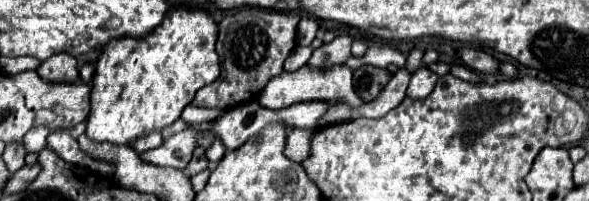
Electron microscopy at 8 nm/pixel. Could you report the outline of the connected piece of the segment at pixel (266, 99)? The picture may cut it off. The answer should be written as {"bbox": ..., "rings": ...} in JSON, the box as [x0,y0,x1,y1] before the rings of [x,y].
{"bbox":[259,65,363,109],"rings":[[[339,65],[335,69],[331,69],[331,73],[319,73],[317,69],[307,69],[307,67],[301,67],[293,73],[281,73],[279,77],[273,77],[269,83],[267,83],[267,89],[263,89],[263,93],[259,95],[259,103],[267,109],[283,109],[283,107],[289,107],[293,103],[301,103],[301,101],[343,101],[347,103],[349,107],[353,109],[359,109],[363,105],[363,99],[357,97],[357,93],[353,91],[353,85],[351,85],[351,69],[345,67],[345,65]]]}

